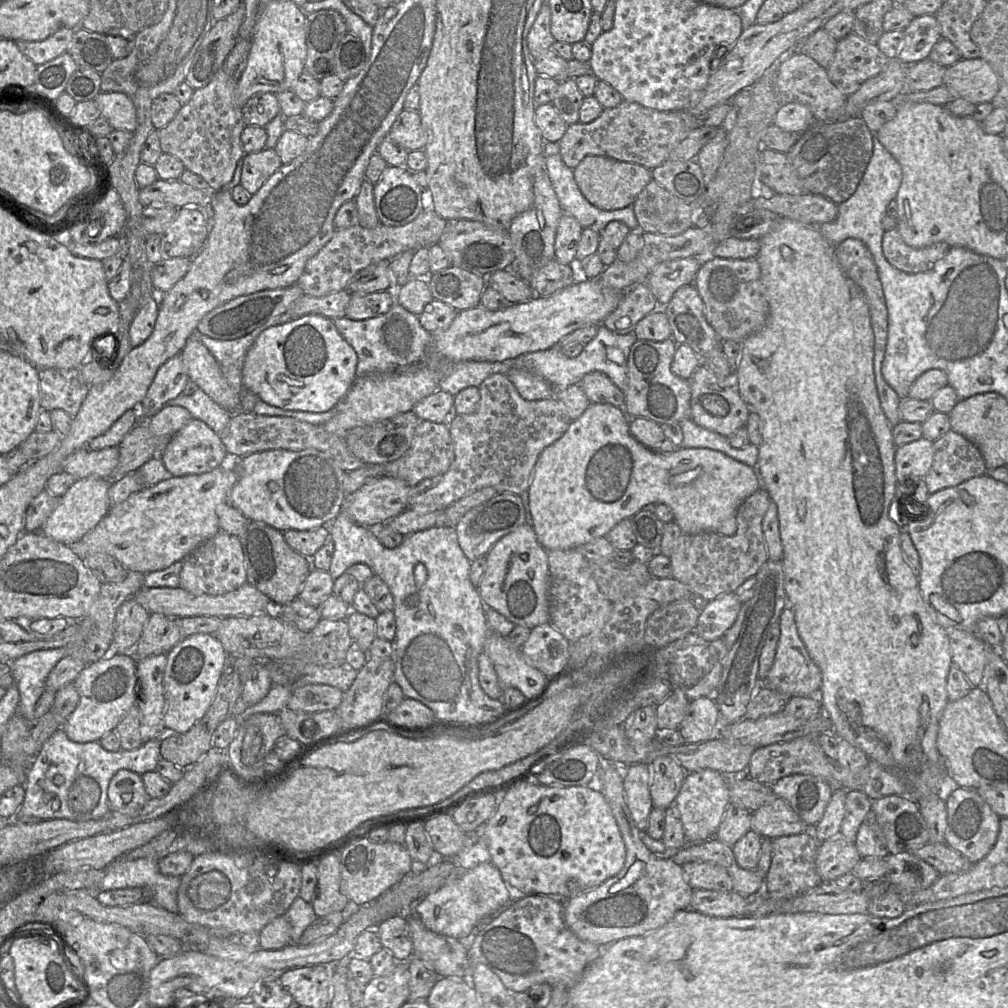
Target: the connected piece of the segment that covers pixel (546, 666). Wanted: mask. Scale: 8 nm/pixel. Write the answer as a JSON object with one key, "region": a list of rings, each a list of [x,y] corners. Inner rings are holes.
{"region":[[[550,623],[531,629],[521,647],[524,658],[547,679],[564,674],[569,662],[570,642]]]}

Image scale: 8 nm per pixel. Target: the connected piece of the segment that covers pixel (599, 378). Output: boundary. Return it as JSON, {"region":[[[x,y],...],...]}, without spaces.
{"region":[[[599,371],[586,374],[578,384],[590,404],[611,404],[624,409],[624,394],[608,376]]]}

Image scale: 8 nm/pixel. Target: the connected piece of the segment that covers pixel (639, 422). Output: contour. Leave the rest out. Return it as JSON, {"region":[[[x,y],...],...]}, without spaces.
{"region":[[[643,417],[630,418],[629,431],[640,444],[650,450],[660,453],[676,450],[674,444],[664,435],[661,426],[653,420]]]}

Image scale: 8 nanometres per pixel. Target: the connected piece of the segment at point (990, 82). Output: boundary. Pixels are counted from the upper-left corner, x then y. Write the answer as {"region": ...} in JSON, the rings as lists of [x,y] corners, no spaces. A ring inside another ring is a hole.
{"region":[[[961,59],[945,69],[943,85],[956,98],[978,105],[992,101],[999,89],[999,78],[984,59]]]}

